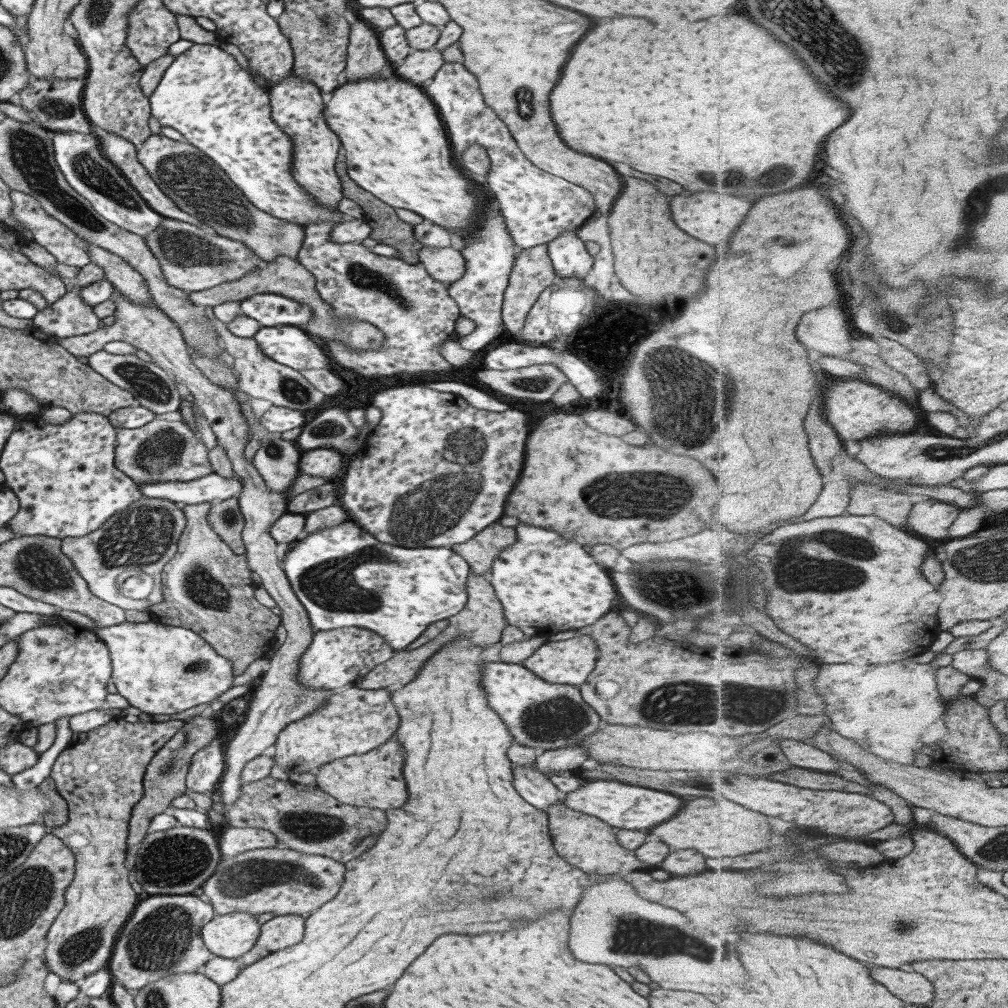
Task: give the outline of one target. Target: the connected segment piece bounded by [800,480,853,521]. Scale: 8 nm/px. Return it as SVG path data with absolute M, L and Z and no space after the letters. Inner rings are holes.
M849 480L844 482L832 481L825 485L823 494L814 507L800 520L814 520L822 517L832 517L848 513L851 505L851 492L853 483Z

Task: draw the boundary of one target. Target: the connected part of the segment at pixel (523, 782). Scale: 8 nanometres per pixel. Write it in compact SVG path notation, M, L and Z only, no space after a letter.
M515 766L513 784L524 800L546 814L547 808L561 799L560 790L550 780L550 776L534 767Z

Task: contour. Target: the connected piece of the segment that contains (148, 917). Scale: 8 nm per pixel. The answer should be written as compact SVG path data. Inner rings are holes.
M199 894L148 895L135 906L131 917L123 925L109 960L111 976L131 992L173 974L197 972L213 956L204 944L202 927L216 915L214 907Z

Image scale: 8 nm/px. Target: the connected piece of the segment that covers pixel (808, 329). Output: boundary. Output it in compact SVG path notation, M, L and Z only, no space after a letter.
M838 304L807 312L798 334L800 342L808 349L817 350L825 356L846 357L852 351L850 326Z

